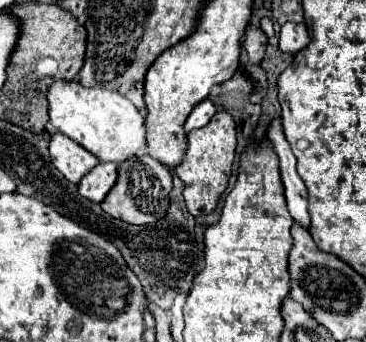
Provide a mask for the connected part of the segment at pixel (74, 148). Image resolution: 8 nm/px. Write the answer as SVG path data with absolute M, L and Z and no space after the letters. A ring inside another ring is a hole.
M60 132L52 134L50 138L50 158L52 164L66 176L66 180L74 184L78 184L80 178L100 162L94 154Z

